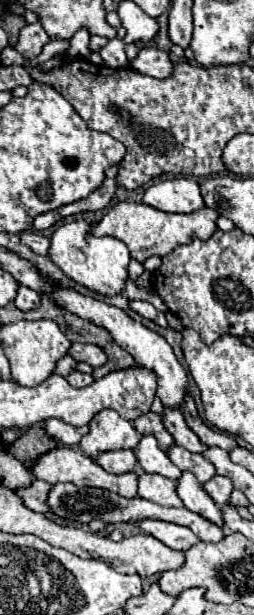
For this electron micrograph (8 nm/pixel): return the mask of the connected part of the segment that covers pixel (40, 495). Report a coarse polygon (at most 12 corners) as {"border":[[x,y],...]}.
{"border":[[33,480],[31,488],[17,490],[33,512],[51,512],[47,492],[51,484]]}

